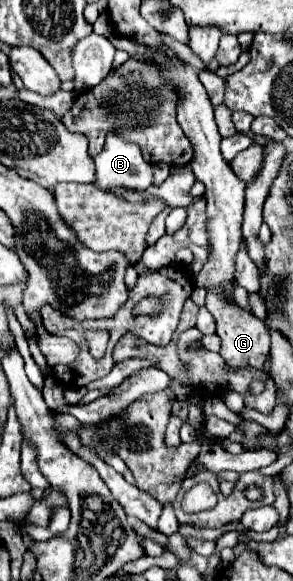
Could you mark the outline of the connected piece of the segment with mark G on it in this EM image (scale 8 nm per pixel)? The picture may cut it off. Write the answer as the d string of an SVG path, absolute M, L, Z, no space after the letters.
M207 292L205 307L216 320L218 336L221 340L220 354L226 363L232 368L250 366L254 370L262 370L264 358L270 350L270 332L268 332L266 324L262 320L258 320L254 314L250 314L250 312L242 310L240 306L236 306L234 302L222 300L222 296L214 294L214 292Z

